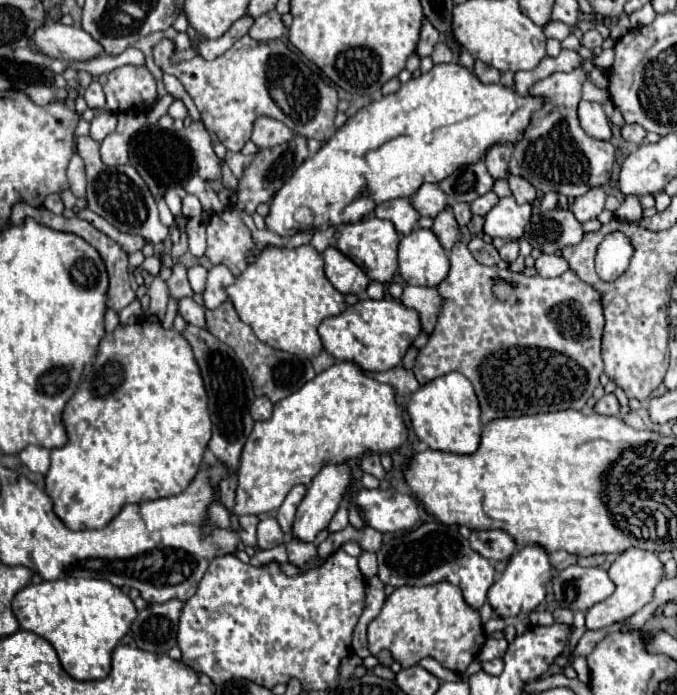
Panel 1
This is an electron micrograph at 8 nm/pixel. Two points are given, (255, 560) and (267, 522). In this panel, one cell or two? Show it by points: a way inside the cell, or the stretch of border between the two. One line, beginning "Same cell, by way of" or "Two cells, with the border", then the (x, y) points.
Two cells, with the border (257, 549), (272, 549), (280, 545), (281, 543), (285, 542)

